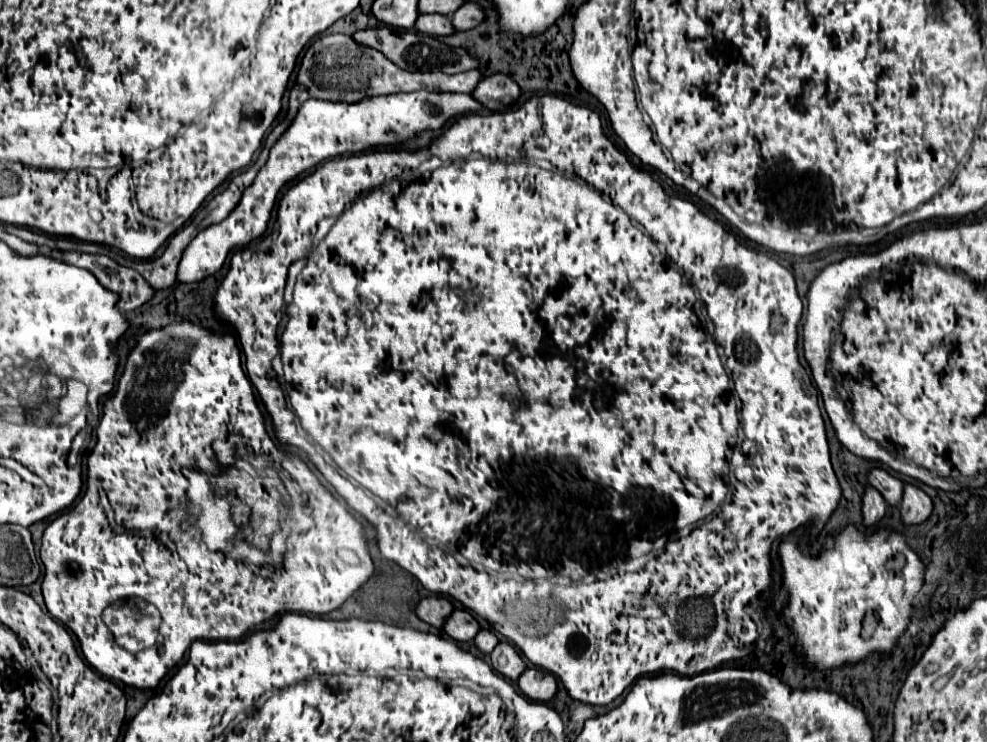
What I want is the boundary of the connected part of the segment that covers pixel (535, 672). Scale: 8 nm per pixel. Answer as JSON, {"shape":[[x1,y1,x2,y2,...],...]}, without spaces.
{"shape":[[527,667,519,675,517,685,523,691,523,695,527,695,533,701,549,701,557,693,557,681,555,681,555,677,549,675,549,673,543,673,537,667]]}

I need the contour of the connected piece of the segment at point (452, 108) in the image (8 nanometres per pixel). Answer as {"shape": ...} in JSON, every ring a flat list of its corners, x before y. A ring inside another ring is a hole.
{"shape":[[415,91,415,93,399,93,399,95,379,95,379,97,365,97,357,103,333,103,333,101,321,101,321,99,309,99,305,101,295,119,291,121,291,125,287,127,287,131,281,135,281,139,277,139,277,143,271,147,269,159,267,163,261,167,261,171,257,173,253,185,249,185,243,195,241,201,237,203,235,211,229,213,227,219,223,219,217,225,207,227,205,231,201,231,187,247,187,251,183,251,183,259,181,259,178,271,177,282,179,284,195,283,201,281,213,273,217,273,221,269,221,265,225,263,229,251,233,247,243,247,249,245,253,239,261,237,267,229,269,217,271,217,271,209,275,205,277,193,279,189,293,181,297,175,313,169,315,165,319,165,321,161,327,161,331,157,343,155,343,153,359,153,377,145,395,145,399,141,411,139,421,131,437,131,441,129,453,115,465,115,465,113,475,113,481,111,481,105,475,103,475,99,471,99,467,93,429,93,429,91],[271,155,281,155,277,161,271,163]]}

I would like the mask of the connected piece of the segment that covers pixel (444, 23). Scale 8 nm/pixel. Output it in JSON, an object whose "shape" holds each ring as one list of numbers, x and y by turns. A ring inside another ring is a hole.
{"shape":[[419,15,415,21,415,31,425,35,449,35,453,33,449,17,445,15]]}

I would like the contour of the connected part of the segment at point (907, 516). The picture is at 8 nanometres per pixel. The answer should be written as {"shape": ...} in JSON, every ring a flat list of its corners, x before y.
{"shape":[[905,485,901,501,901,521,903,525,919,525,931,515,931,499,915,485]]}

